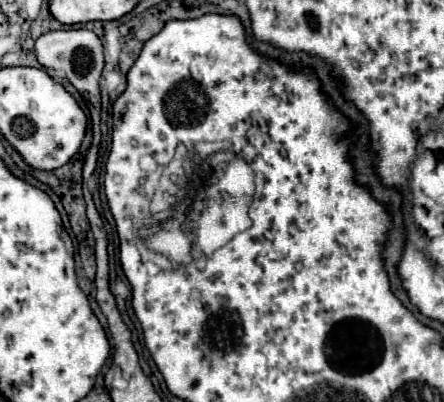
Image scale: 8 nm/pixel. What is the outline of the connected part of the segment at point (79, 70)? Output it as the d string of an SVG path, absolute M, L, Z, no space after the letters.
M66 28L62 30L48 31L36 39L36 57L42 67L58 69L66 73L66 79L82 93L88 97L93 140L86 154L83 166L83 179L90 178L96 168L98 151L102 139L100 129L101 93L100 81L102 67L104 67L104 53L102 53L102 43L100 39L86 29Z

